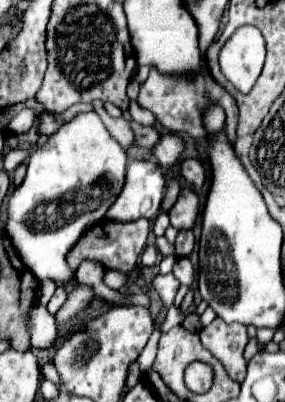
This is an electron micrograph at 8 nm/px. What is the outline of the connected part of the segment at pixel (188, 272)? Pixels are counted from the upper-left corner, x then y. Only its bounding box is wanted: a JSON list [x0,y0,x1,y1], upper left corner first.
[173,257,196,286]

